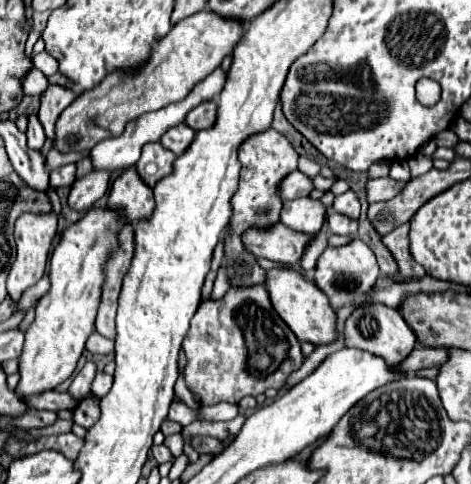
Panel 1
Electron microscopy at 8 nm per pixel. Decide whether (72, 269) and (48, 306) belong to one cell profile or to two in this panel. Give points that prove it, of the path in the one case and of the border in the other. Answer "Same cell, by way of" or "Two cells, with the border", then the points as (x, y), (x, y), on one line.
Same cell, by way of (58, 293), (51, 308)

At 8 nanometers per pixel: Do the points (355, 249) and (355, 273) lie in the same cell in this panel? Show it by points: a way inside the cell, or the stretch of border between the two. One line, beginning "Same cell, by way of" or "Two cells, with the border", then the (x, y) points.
Same cell, by way of (364, 263)

